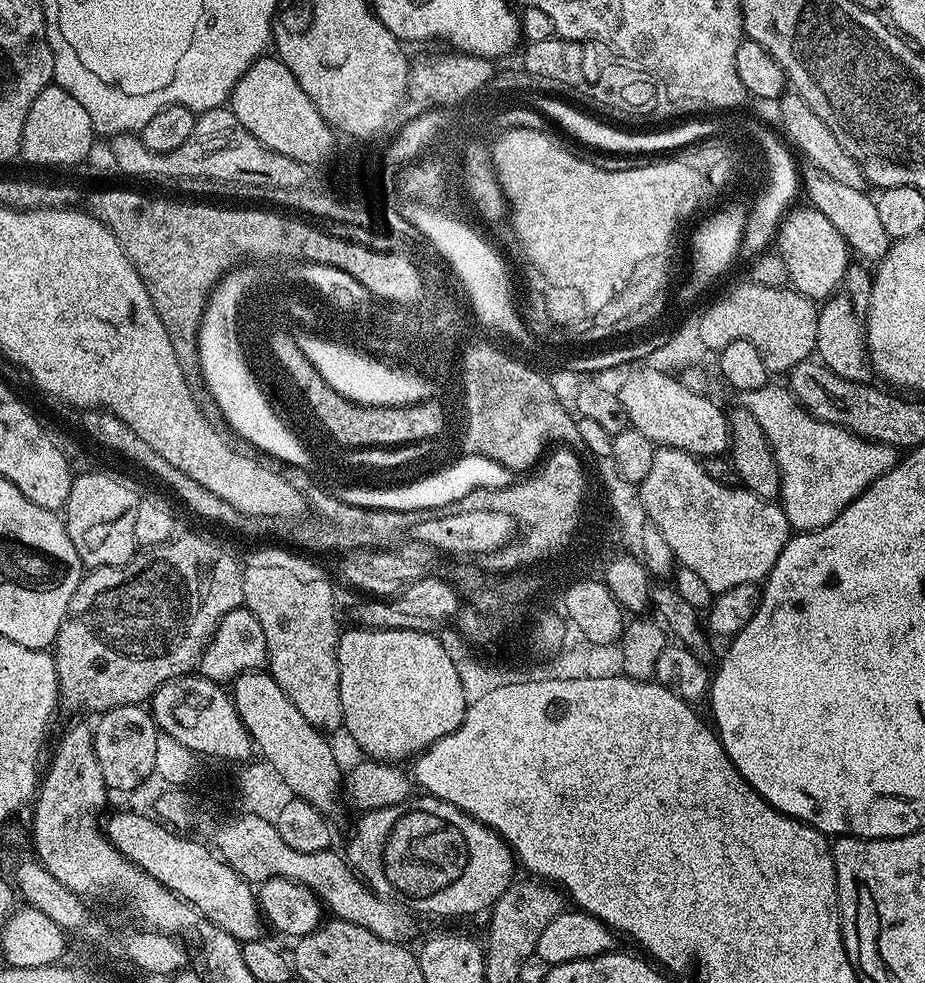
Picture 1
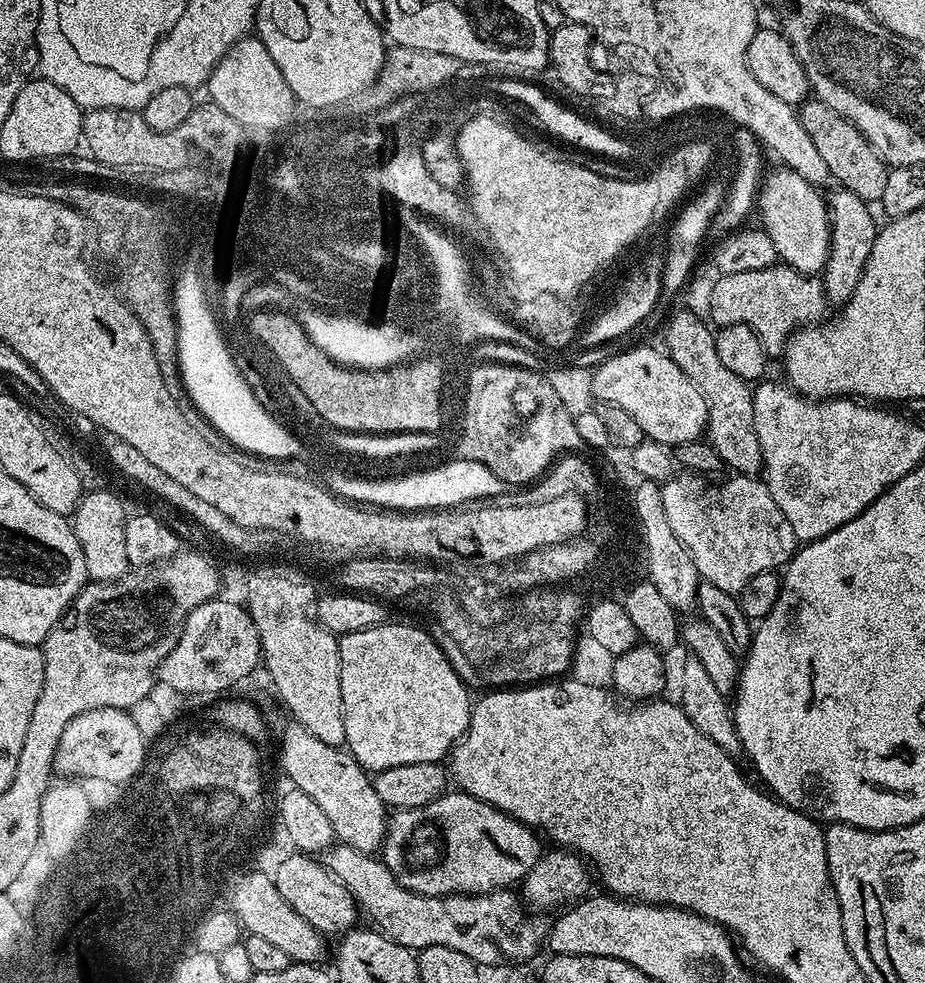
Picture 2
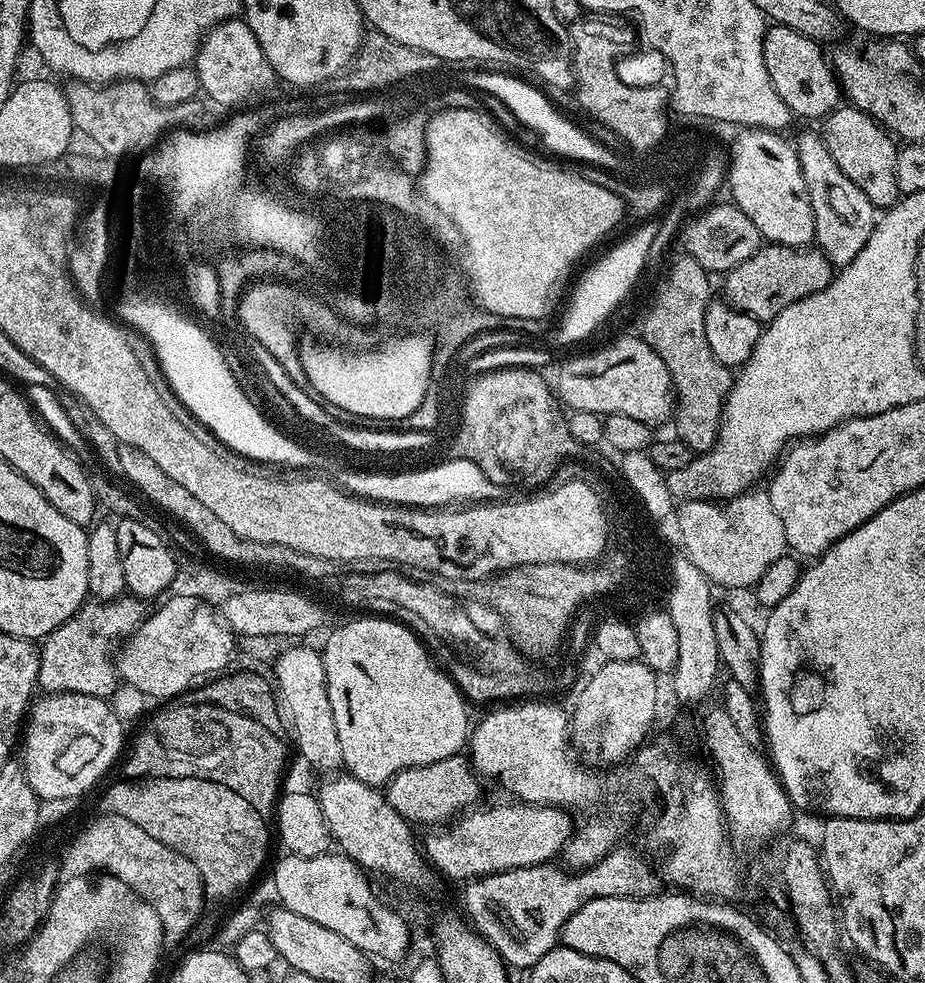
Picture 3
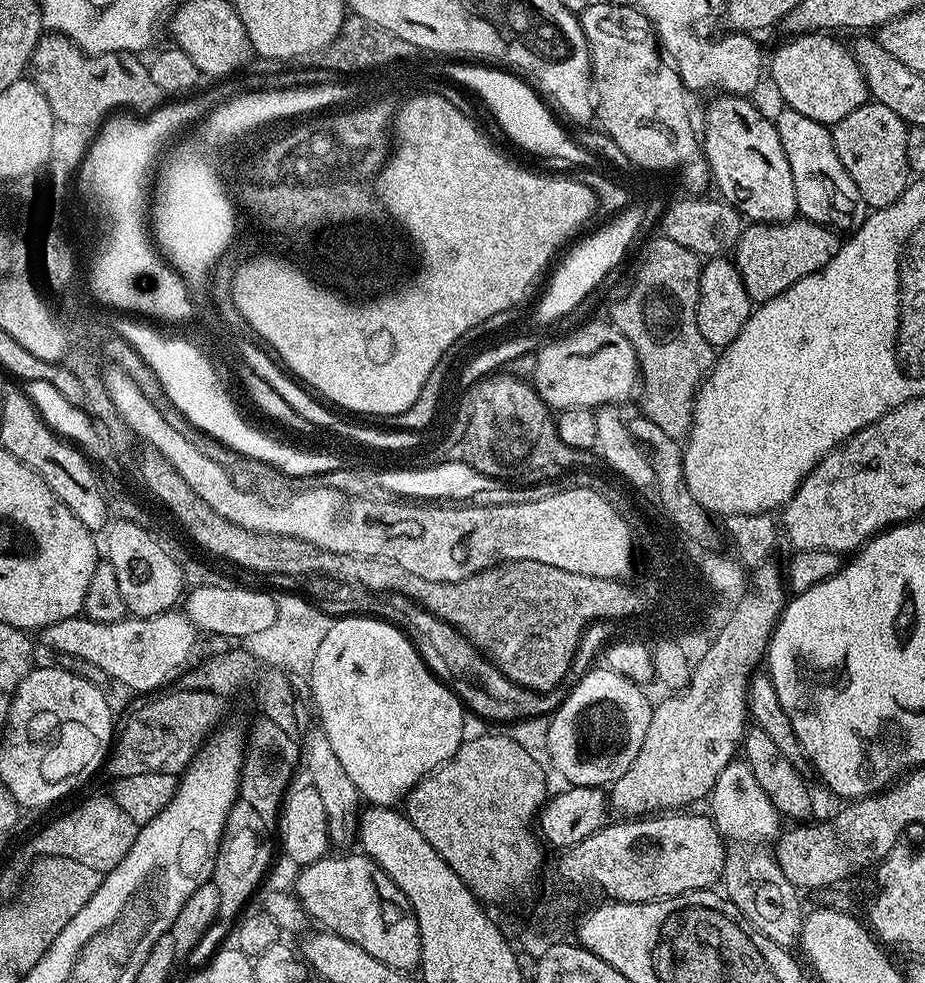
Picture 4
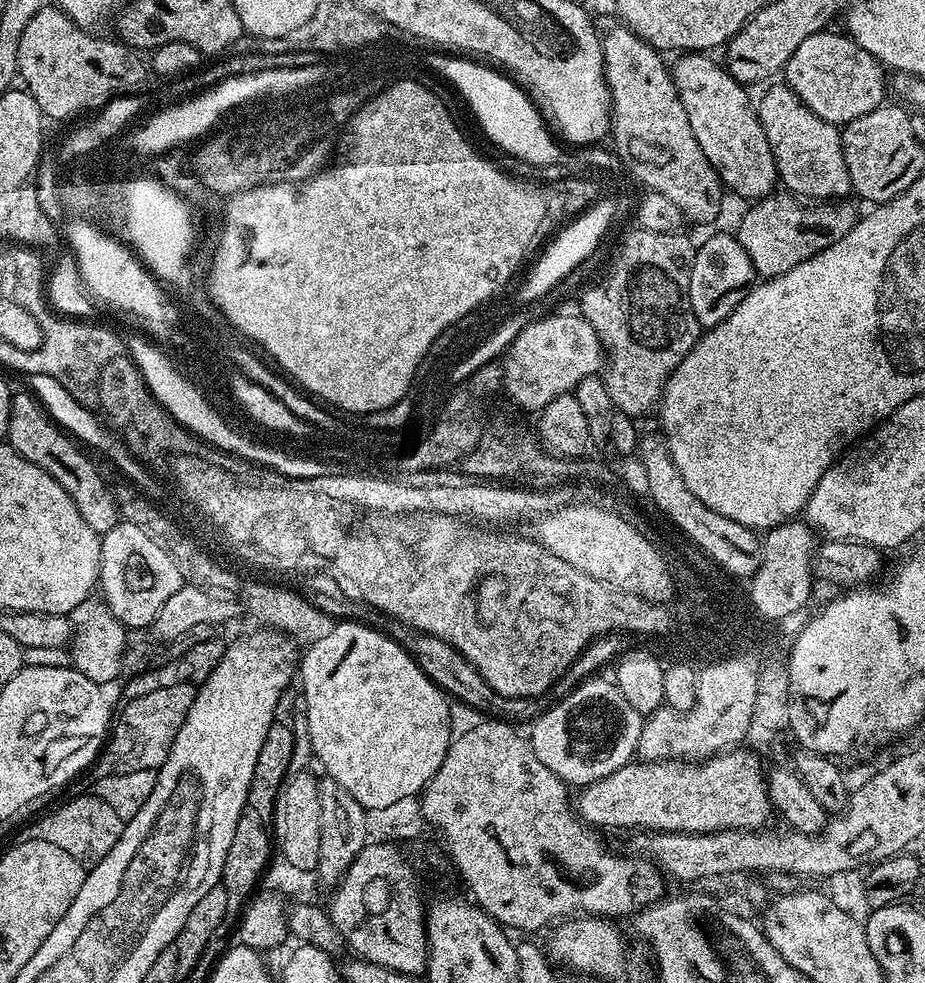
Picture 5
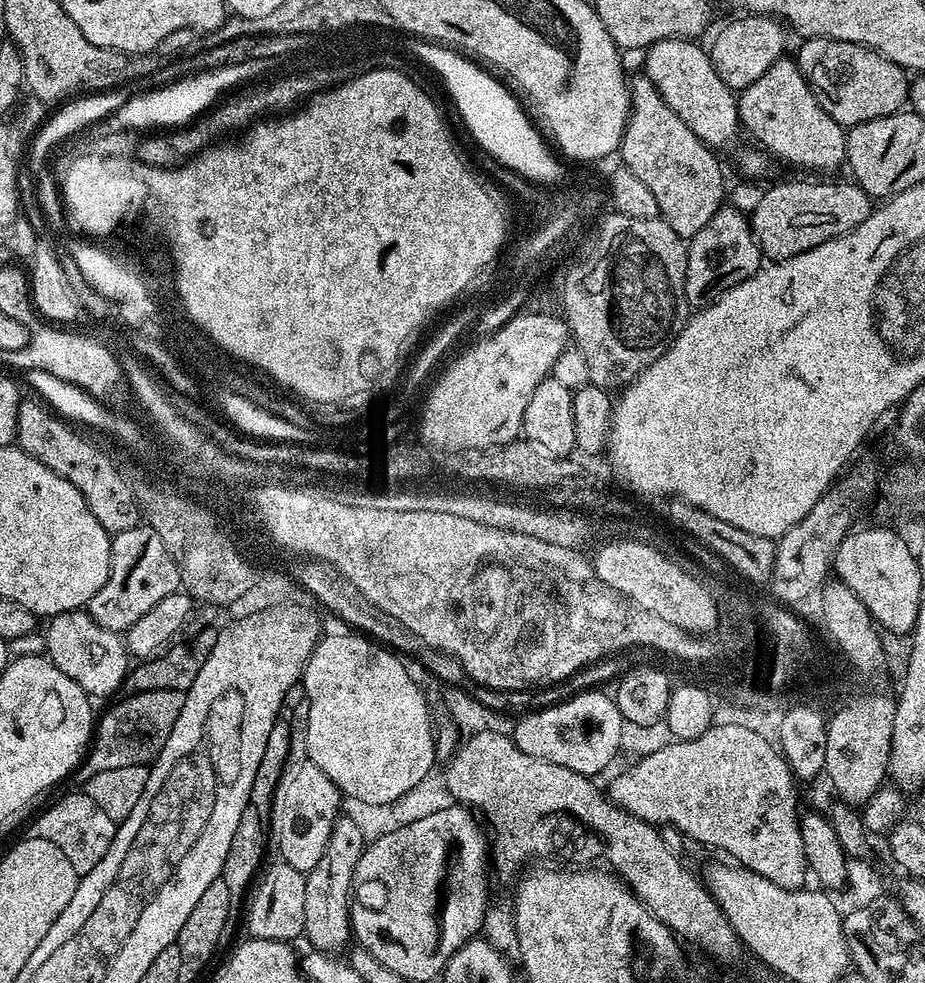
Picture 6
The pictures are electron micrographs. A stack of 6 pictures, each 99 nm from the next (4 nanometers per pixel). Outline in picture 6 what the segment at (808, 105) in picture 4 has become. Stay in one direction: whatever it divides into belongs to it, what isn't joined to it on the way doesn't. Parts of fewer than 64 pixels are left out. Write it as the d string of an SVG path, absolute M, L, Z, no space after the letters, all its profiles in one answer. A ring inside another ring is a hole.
M813 36L801 44L804 45L800 53L794 56L801 74L812 85L812 93L818 98L820 108L844 129L889 116L909 103L909 73L873 48L825 36Z

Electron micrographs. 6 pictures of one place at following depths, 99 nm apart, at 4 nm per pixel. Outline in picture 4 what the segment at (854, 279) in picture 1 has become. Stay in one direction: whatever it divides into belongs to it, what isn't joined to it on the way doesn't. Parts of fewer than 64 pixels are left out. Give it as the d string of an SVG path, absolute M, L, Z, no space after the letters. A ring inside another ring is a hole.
M781 107L781 112L774 116L778 130L778 138L782 138L782 150L786 150L786 162L790 162L790 174L794 174L794 194L796 195L797 213L805 220L813 220L823 228L831 228L840 234L848 234L859 228L870 209L865 204L862 194L858 194L858 186L854 186L854 178L846 174L846 166L842 166L842 158L834 150L832 133L829 125L819 124L806 114L798 114L793 108Z

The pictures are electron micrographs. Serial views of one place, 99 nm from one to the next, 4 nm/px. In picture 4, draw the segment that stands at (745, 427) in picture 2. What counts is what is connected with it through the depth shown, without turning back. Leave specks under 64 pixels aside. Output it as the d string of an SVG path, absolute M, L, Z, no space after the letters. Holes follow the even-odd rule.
M657 235L657 240L652 240L644 248L644 253L640 256L640 265L636 268L636 277L632 280L632 289L617 302L612 308L612 316L610 323L617 328L618 331L626 338L626 342L630 342L630 346L634 348L634 354L640 363L640 379L642 381L642 391L639 393L640 400L639 411L646 418L650 418L650 422L655 422L662 430L666 430L666 434L670 434L670 438L683 441L685 437L692 431L692 422L694 419L694 411L692 412L692 399L696 396L696 387L705 383L706 377L712 371L713 364L716 363L717 353L710 346L710 342L706 342L706 338L702 338L702 330L698 330L698 294L700 293L700 269L702 267L701 257L695 252L686 250L686 246L678 246L678 242L670 242L664 235Z

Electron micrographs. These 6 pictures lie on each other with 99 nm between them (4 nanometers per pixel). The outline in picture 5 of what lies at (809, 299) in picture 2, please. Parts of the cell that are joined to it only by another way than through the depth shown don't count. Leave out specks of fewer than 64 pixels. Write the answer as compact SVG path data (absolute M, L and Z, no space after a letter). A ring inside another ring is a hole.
M791 194L783 195L763 196L745 207L748 209L740 225L734 229L742 250L750 254L753 273L760 278L786 274L786 270L798 266L798 262L814 258L814 254L826 250L838 242L838 238L850 234L858 219L858 211L849 202L801 202Z

